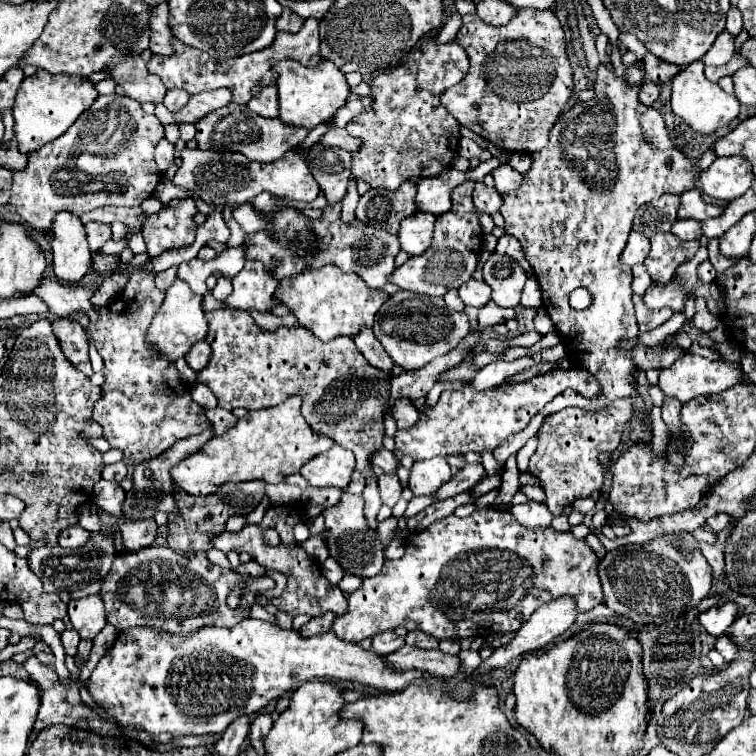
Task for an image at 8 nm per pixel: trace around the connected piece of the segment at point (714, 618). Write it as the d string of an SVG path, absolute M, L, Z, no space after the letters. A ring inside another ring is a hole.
M716 603L714 607L698 615L698 621L704 627L704 631L714 637L720 637L722 633L726 633L726 629L734 623L734 619L736 619L734 603Z

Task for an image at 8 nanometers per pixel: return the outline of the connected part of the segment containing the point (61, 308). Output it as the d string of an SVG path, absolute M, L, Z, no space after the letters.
M134 273L116 301L104 305L100 311L90 303L92 289L80 285L66 287L58 279L42 279L36 295L44 299L58 317L70 317L78 311L86 313L88 339L94 341L96 351L104 361L102 397L96 401L92 419L102 425L104 439L110 447L120 449L124 459L136 463L154 459L176 441L200 435L200 431L212 427L204 409L192 399L188 387L182 383L176 365L164 363L164 359L156 359L156 355L148 351L146 331L164 299L164 293L154 285L154 273Z

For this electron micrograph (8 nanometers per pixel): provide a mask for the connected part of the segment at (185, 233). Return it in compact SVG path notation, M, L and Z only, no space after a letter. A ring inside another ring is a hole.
M192 197L172 199L160 213L150 215L142 227L148 255L154 257L168 249L186 247L196 237L196 201Z

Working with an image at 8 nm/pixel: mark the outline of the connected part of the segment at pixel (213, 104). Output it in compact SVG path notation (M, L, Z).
M216 89L216 91L206 91L206 93L192 95L188 105L178 113L170 113L166 107L162 107L162 103L156 105L154 113L158 115L158 121L162 125L168 125L168 123L196 123L206 113L228 105L230 99L232 99L232 93L228 89Z

